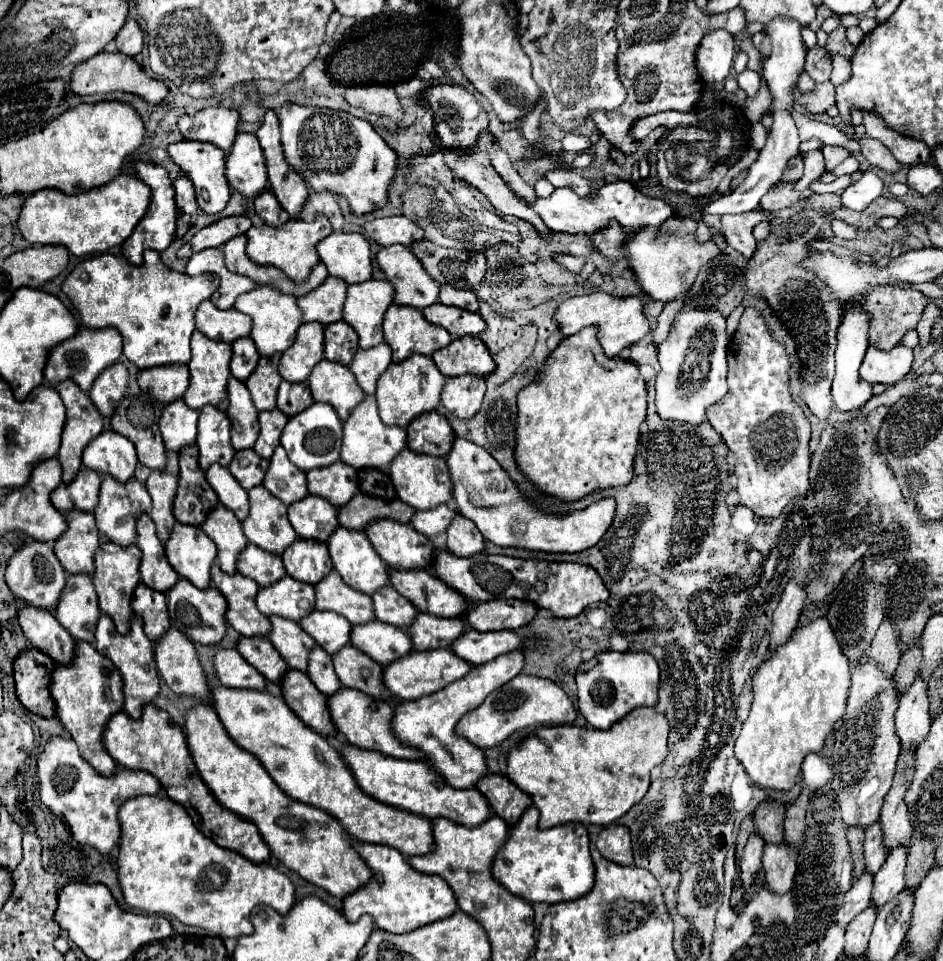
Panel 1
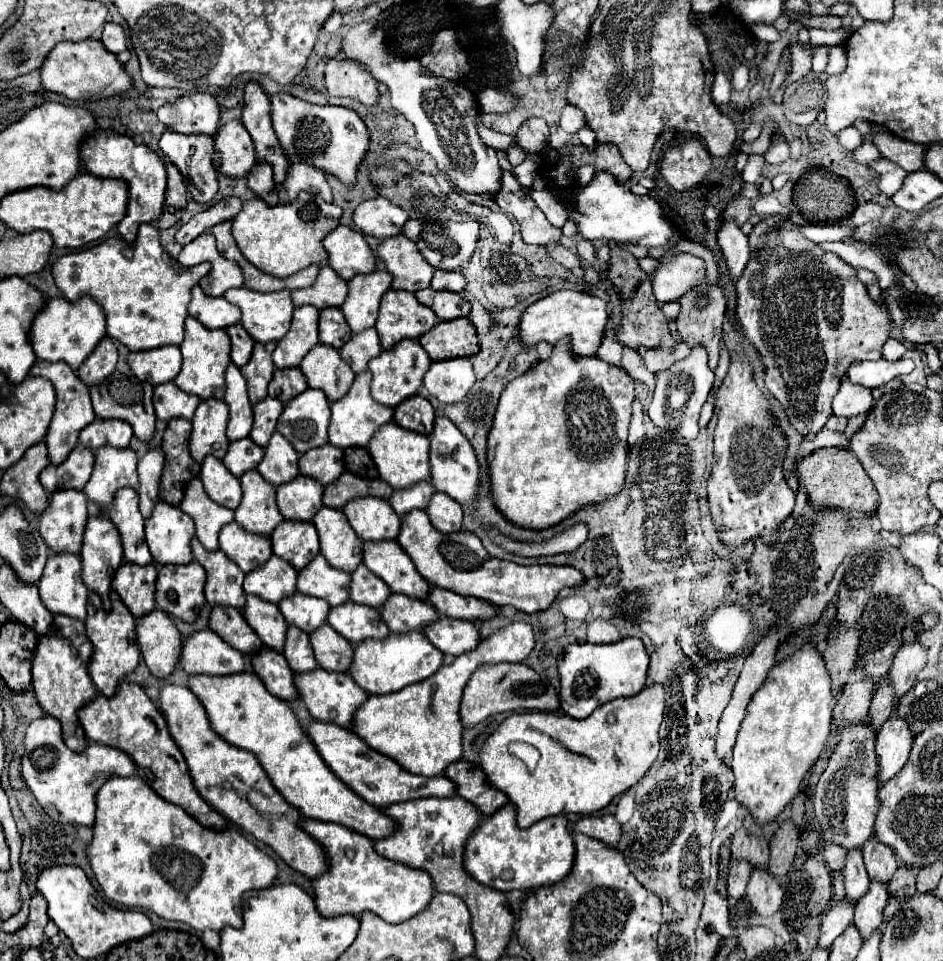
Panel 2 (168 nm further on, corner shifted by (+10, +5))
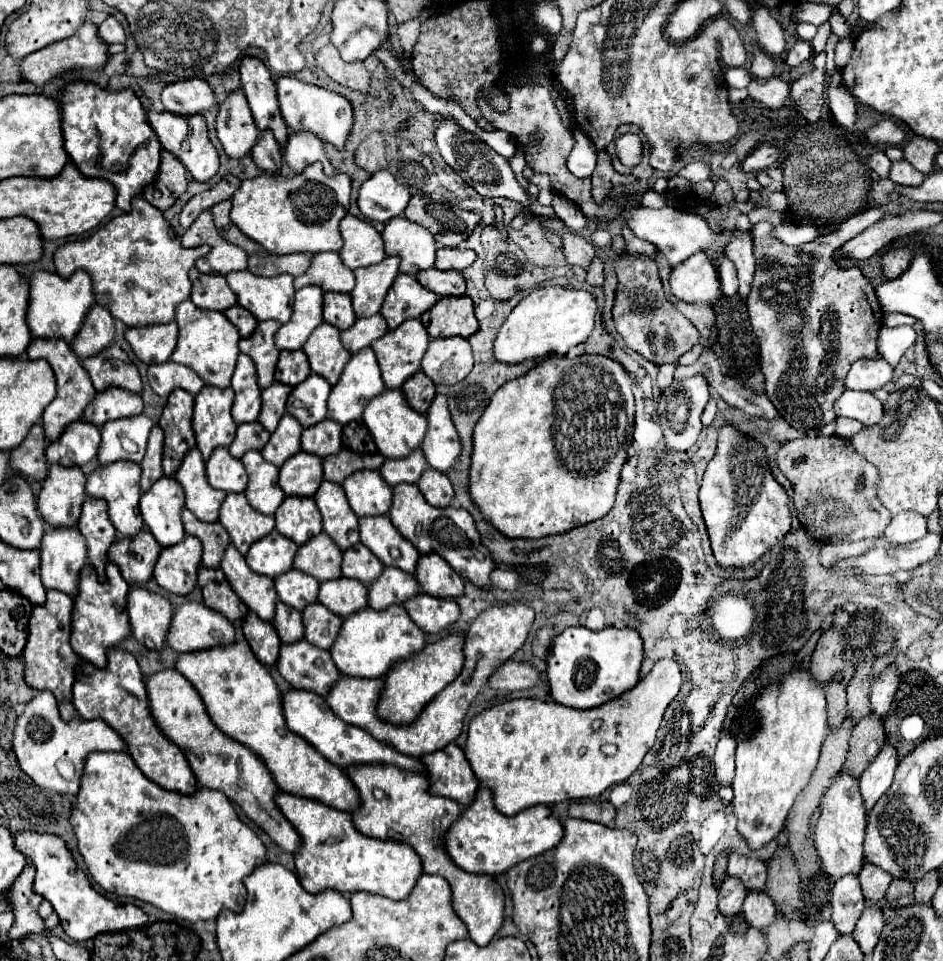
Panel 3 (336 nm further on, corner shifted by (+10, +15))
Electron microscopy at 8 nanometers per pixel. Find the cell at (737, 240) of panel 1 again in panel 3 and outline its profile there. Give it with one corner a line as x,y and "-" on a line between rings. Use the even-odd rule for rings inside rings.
734,229
730,243
726,245
726,257
734,263
736,271
738,271
738,281
740,281
740,289
738,295
742,299
746,299
746,295
750,293
750,285
752,285
752,277
754,277
754,257
752,257
752,241
750,241
750,233
742,231
742,229

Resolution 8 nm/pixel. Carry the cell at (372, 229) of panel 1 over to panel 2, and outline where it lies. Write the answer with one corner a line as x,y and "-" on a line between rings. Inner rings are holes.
386,197
362,201
354,209
356,227
364,235
374,235
378,239
386,239
390,235
394,237
402,233
402,227
406,221
408,221
408,213

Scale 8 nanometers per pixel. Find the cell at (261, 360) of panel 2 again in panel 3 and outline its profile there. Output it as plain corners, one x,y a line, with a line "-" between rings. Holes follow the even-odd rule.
262,321
248,339
240,339
240,351
246,353
256,365
260,389
266,389
274,383
274,371
280,353
274,345
274,335
278,329
278,321

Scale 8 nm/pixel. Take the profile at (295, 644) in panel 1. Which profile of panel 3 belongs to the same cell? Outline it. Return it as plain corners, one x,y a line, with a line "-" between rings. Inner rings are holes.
230,545
226,549
226,557
222,559
222,571
232,585
234,593
238,593
240,601
254,611
262,621
274,621
276,613
276,589
274,581
268,577
256,577
256,573
250,573
250,567
246,565
244,557

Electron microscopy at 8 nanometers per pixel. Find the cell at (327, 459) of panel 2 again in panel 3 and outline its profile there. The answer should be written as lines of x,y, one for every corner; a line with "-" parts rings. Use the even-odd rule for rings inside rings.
322,421
322,425
304,429
302,433
302,451
318,455
318,457
328,457
336,455
342,449
342,427
336,421

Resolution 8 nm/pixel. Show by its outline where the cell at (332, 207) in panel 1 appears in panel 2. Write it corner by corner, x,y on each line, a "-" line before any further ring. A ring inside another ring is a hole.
290,163
284,187
290,199
296,199
300,191
312,191
320,193
326,203
332,203
332,191
326,181
326,173
322,173
318,167
310,167
310,163

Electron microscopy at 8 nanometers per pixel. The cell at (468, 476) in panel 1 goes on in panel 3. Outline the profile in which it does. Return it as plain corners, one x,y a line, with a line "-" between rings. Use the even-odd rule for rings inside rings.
438,395
428,409
428,433
422,443
422,451
432,469
448,473
462,453
462,441
452,423
448,403
444,395

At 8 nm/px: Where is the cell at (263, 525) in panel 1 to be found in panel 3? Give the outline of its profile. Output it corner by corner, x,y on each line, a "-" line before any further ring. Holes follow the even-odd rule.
248,451
242,457
242,463
248,473
248,487
244,495
252,509
264,515
274,515
284,501
284,493
278,487
278,467
264,461
260,451

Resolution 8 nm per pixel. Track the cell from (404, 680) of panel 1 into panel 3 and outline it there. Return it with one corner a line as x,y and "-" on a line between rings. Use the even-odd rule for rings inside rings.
388,607
386,611
366,609
366,613
354,613
354,617
348,617
340,629
340,635
334,643
334,647
330,649
330,655
342,675
364,677
364,679
384,679
398,661
404,661
404,659
420,653
424,647
426,647
426,635
422,633
422,629
418,629
418,625
414,625
414,621
410,621
410,615
406,613
406,609

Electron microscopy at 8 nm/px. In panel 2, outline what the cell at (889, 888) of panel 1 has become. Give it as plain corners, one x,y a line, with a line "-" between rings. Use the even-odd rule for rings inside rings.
872,881
870,891
858,901
858,907
854,909
854,925
862,939
870,939
870,935
876,929
880,929
884,921
882,911
884,911
886,901
888,901
886,885
882,887
882,883

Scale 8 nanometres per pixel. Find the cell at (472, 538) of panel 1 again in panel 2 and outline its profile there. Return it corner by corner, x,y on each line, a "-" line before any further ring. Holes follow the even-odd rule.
436,491
434,499
430,499
430,507
426,507
426,513
432,525
442,533
452,533
462,529
462,507
458,507
454,499
442,495
440,491

